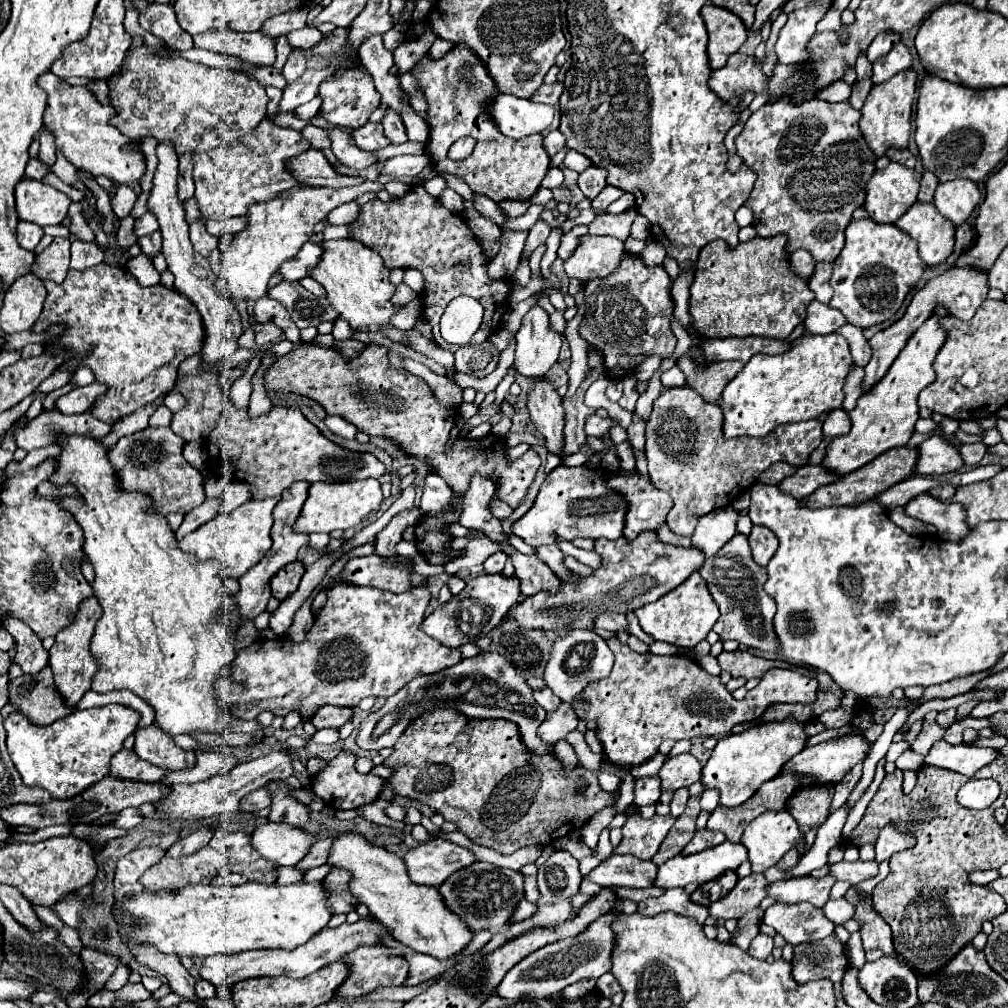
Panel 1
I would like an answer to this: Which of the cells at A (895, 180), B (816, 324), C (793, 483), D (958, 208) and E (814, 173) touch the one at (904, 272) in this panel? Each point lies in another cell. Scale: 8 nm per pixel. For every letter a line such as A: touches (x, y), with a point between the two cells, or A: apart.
A: touches (879, 222)
B: touches (840, 311)
C: apart
D: apart
E: touches (845, 241)

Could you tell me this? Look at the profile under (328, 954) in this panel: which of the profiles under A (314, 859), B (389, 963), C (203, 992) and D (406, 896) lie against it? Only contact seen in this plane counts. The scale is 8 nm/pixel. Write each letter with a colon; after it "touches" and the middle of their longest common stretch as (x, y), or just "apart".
A: apart
B: touches (361, 945)
C: touches (208, 982)
D: touches (379, 923)

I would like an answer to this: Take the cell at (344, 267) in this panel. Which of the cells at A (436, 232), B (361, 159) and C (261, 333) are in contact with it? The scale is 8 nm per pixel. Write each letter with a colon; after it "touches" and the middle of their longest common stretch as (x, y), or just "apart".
A: touches (372, 250)
B: apart
C: apart

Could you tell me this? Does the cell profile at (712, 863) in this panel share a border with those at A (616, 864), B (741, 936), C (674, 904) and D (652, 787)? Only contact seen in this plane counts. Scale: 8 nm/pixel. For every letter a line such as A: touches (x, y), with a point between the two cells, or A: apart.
A: touches (655, 875)
B: apart
C: touches (673, 887)
D: apart

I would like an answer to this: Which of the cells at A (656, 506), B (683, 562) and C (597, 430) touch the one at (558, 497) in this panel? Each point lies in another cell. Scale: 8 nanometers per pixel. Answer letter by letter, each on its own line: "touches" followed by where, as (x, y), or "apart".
A: touches (626, 500)
B: touches (608, 539)
C: apart

